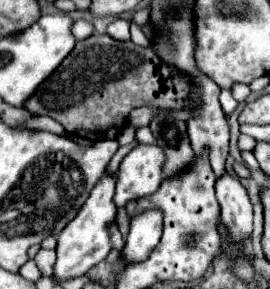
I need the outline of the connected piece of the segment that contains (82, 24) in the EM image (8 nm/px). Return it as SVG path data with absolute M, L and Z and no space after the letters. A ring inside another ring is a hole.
M76 20L72 26L72 33L74 34L77 41L82 41L94 32L94 27L90 22L85 20Z

